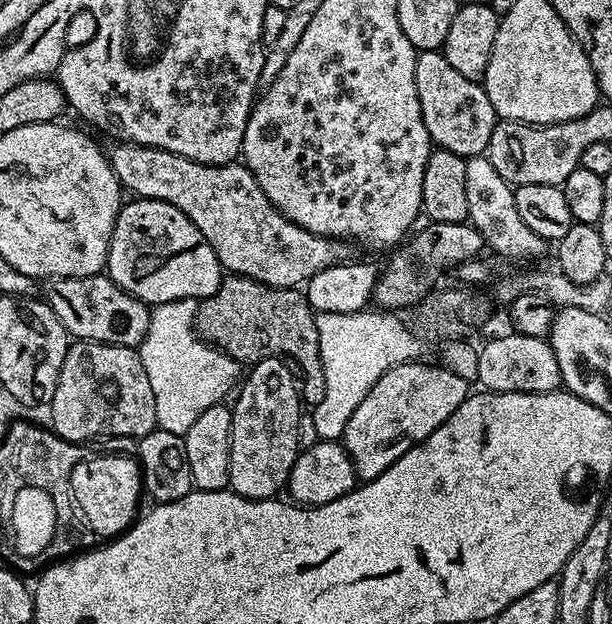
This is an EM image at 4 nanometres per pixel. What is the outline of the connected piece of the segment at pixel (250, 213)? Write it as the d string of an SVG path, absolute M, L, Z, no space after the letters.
M117 142L112 145L113 149L108 149L109 165L112 166L114 174L117 176L117 181L121 184L122 189L126 193L132 194L134 197L143 200L162 200L171 206L175 206L183 214L187 214L187 218L192 224L200 230L203 238L207 238L207 242L211 246L211 250L215 250L215 254L219 258L222 269L226 273L234 276L246 276L248 280L258 280L261 284L266 284L272 288L295 288L300 289L302 286L309 283L311 278L315 278L315 274L319 274L319 270L327 270L327 266L332 264L340 264L348 261L350 245L343 240L330 240L327 236L319 234L311 234L311 230L307 230L303 226L299 226L295 222L291 222L283 213L278 210L272 202L267 198L267 194L263 194L263 190L259 190L259 182L255 182L255 178L244 163L234 162L232 164L200 164L191 158L183 158L174 152L168 152L162 148L152 148L151 146L143 146L142 144L127 144Z

